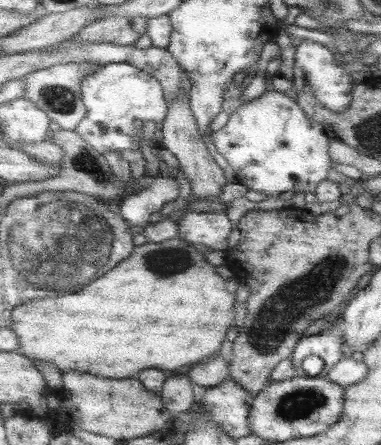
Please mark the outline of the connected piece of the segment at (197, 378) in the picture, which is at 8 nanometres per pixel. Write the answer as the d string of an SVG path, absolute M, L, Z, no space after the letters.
M213 357L201 365L197 365L195 369L191 369L187 375L193 379L195 383L195 397L197 403L203 401L205 393L223 385L225 381L231 379L231 363L225 361L223 357Z

